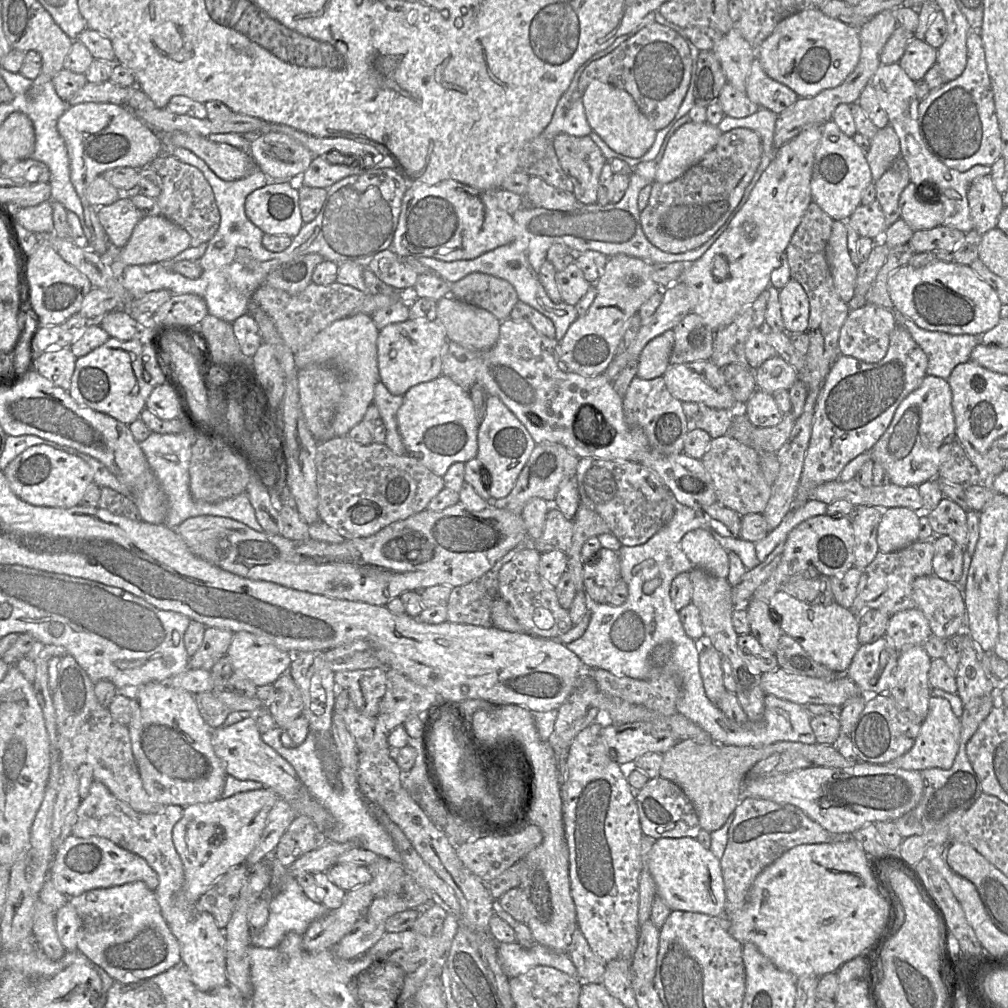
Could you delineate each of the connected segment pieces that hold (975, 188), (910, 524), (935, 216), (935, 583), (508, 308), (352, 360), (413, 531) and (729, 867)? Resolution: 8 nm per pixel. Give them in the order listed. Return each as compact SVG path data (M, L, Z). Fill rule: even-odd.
M990 174L973 180L967 192L967 199L973 229L984 235L996 228L1004 206L1001 193L995 188Z
M903 507L883 509L877 533L879 551L895 552L918 541L919 513Z
M910 182L900 194L900 218L913 230L926 230L942 224L943 205L937 198L922 201L917 196L917 186Z
M927 575L914 580L912 591L933 636L948 639L966 631L966 606L956 584Z
M472 273L451 284L449 296L483 308L491 312L499 321L510 318L513 307L519 301L516 290L508 281L485 273Z
M358 313L333 322L294 353L298 369L309 365L334 365L343 377L343 394L332 423L325 431L325 441L347 435L350 429L363 420L367 408L373 403L374 388L380 381L377 360L379 332L371 316Z
M460 502L441 511L425 509L374 535L338 544L290 540L281 534L258 532L232 518L213 515L188 518L176 531L195 555L238 576L377 606L386 606L402 593L420 588L467 584L488 572L519 543L528 542L521 514L489 505L484 510L471 511ZM389 542L394 555L408 556L408 560L387 557L384 548Z
M742 797L734 811L724 854L719 859L726 894L724 914L731 916L742 908L756 877L791 848L802 844L845 842L852 838L852 833L826 830L794 805Z

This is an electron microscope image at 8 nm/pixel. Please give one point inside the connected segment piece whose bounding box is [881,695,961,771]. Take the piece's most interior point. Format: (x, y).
(936, 746)

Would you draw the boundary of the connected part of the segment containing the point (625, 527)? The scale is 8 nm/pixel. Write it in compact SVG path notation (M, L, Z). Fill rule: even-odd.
M594 457L579 460L574 476L580 504L598 513L622 546L647 542L673 517L673 494L653 470L630 461Z

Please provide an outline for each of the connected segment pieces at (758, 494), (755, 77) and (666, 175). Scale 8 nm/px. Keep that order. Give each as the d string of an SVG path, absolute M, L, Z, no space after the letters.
M729 434L711 439L701 458L703 466L712 480L717 502L743 516L748 513L763 513L771 496L769 484L760 468L761 454Z
M756 57L746 81L746 95L760 108L766 108L777 115L793 105L798 95L789 87L770 78L762 69Z
M689 121L678 128L657 164L655 181L669 183L694 166L717 144L722 132L707 122Z

